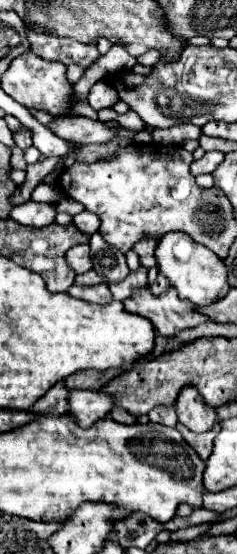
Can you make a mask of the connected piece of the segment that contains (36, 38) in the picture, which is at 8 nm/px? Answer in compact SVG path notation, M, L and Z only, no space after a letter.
M26 27L26 35L31 50L36 55L50 61L62 61L68 67L66 77L70 83L78 83L90 69L90 65L100 57L96 45L80 43L70 37L50 35L48 31L36 31L34 27Z

